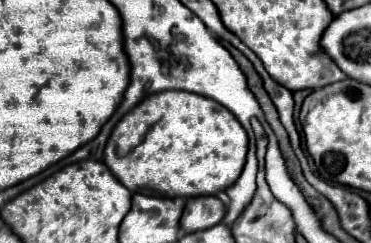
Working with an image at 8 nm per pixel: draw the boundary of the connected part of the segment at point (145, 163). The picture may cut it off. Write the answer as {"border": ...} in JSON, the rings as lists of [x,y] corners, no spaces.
{"border":[[[162,91],[146,97],[112,131],[104,161],[112,175],[132,193],[152,197],[216,195],[240,177],[248,135],[240,121],[220,103],[188,93]]]}

